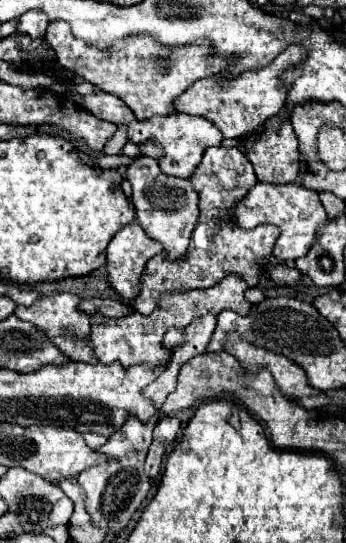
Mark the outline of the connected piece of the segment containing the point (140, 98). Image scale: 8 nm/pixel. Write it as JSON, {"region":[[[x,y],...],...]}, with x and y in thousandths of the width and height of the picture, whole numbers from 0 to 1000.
{"region":[[[150,37],[139,44],[133,74],[185,125],[231,136],[301,169],[347,177],[405,221],[439,217],[445,210],[503,210],[497,188],[532,166],[543,166],[561,151],[659,125],[659,110],[624,103],[601,74],[566,74],[532,85],[474,85],[428,63],[393,63],[335,74],[306,92],[289,92],[272,81],[243,81],[243,74],[214,70],[202,48],[179,37]]]}

